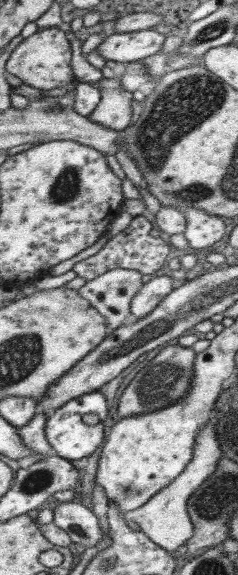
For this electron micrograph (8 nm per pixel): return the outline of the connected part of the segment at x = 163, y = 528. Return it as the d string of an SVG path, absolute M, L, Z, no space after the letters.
M217 398L209 418L195 435L192 457L186 467L165 488L158 490L145 504L122 514L125 525L127 525L128 520L132 520L149 541L153 541L155 546L163 548L169 554L173 553L179 546L184 545L185 541L191 537L192 524L186 511L188 496L193 494L193 491L197 490L202 482L205 482L205 479L215 470L216 464L222 456L220 443L215 436L218 417L216 415L218 410L215 409L216 401Z

